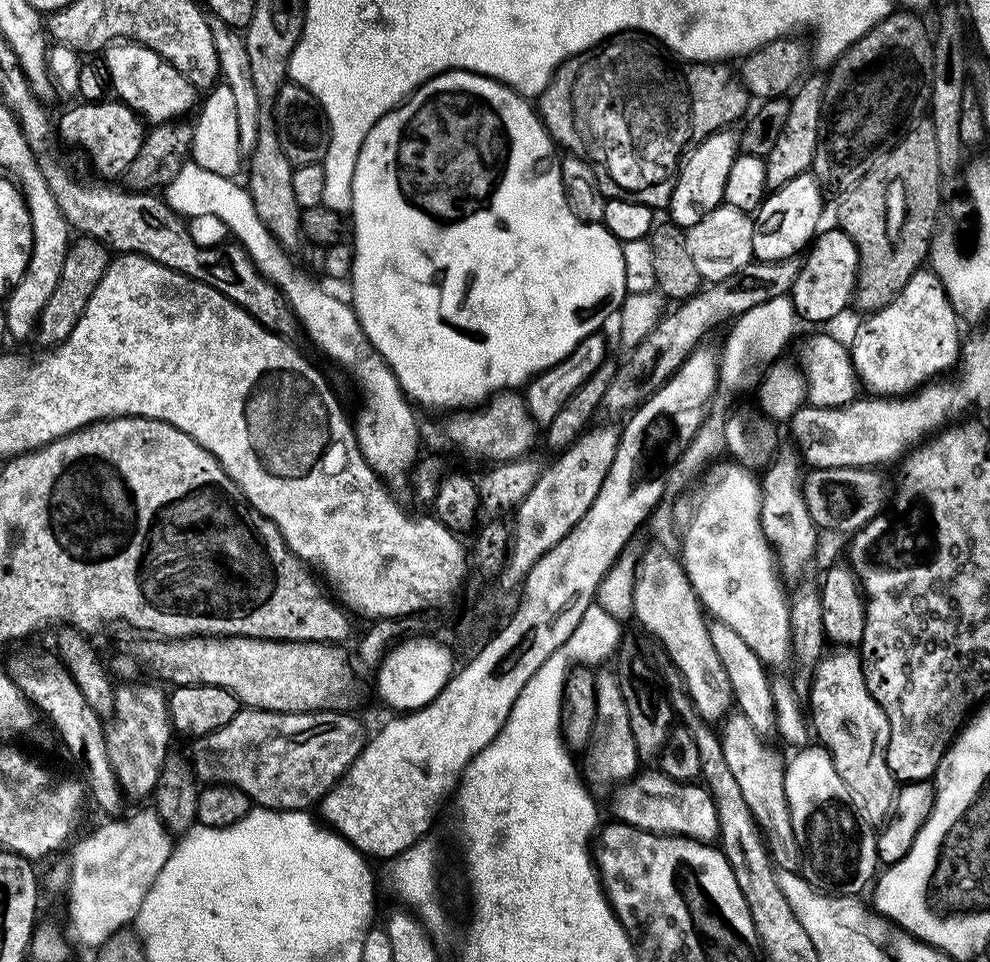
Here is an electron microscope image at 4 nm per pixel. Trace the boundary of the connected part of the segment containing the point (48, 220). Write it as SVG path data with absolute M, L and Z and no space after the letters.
M47 182L21 183L19 190L24 196L30 214L32 250L23 278L7 295L8 302L4 307L4 313L7 335L16 340L24 340L35 333L41 312L45 309L46 302L50 300L50 295L54 294L72 241L72 228L63 216Z

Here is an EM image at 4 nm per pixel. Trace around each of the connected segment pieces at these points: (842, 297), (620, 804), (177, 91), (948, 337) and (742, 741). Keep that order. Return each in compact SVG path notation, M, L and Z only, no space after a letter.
M832 226L829 232L823 232L811 241L790 291L795 315L801 321L809 320L812 324L824 324L842 315L848 304L850 308L856 291L856 275L860 269L858 250L851 238L836 226Z
M620 782L612 792L612 812L617 821L641 828L647 832L659 832L669 836L688 836L691 840L712 842L720 831L720 820L716 817L716 802L707 787L699 783L685 783L677 792L644 792L636 782Z
M113 42L109 44L107 48L103 49L102 57L103 56L104 56L104 64L106 67L108 67L109 81L107 80L107 83L110 85L110 88L111 88L110 83L112 83L112 88L114 91L116 91L113 92L115 99L119 100L120 103L124 105L125 109L132 111L133 108L133 110L136 111L138 115L145 116L145 118L144 117L140 118L143 118L145 121L147 121L149 125L155 126L157 124L166 124L169 122L179 121L178 119L179 116L184 116L187 114L188 111L191 110L192 107L193 109L197 107L198 98L196 100L196 96L198 96L198 90L196 89L196 87L193 86L185 76L183 76L182 74L178 74L178 70L174 70L174 66L170 66L170 62L166 62L165 60L163 60L154 50L150 50L149 48L147 48L146 46L142 46L141 44L134 44L131 42Z
M921 268L915 272L889 304L865 315L863 319L860 329L853 334L852 342L850 341L851 362L856 379L865 389L868 387L872 391L869 393L873 397L895 398L909 395L917 388L943 377L947 368L952 370L957 367L962 343L961 321L956 315L956 308L951 305L943 283L931 269Z
M732 714L723 723L724 732L720 736L720 745L726 754L726 766L730 766L730 774L738 782L738 790L742 790L742 798L746 798L746 806L752 811L752 818L762 829L763 839L771 855L772 863L782 871L797 871L802 860L802 849L796 840L791 825L790 810L786 802L784 789L785 761L772 748L764 745L762 737L756 733L749 717L744 714Z

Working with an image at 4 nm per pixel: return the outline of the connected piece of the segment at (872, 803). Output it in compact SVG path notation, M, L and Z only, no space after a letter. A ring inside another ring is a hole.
M836 650L836 653L834 653L833 656L825 655L813 671L812 679L810 681L810 691L807 695L808 694L808 700L812 703L812 716L810 712L811 731L814 733L815 739L819 741L823 747L827 748L828 753L832 755L834 770L841 772L846 780L846 790L850 790L850 802L854 806L854 810L859 814L861 820L863 820L865 824L871 824L873 826L883 825L888 817L892 815L892 808L896 805L896 794L898 791L898 781L896 777L893 776L890 766L886 762L886 750L888 749L888 743L890 742L890 722L886 722L886 714L882 714L882 706L878 706L878 702L874 702L874 698L866 686L866 678L864 677L864 671L860 665L859 655L852 650Z

